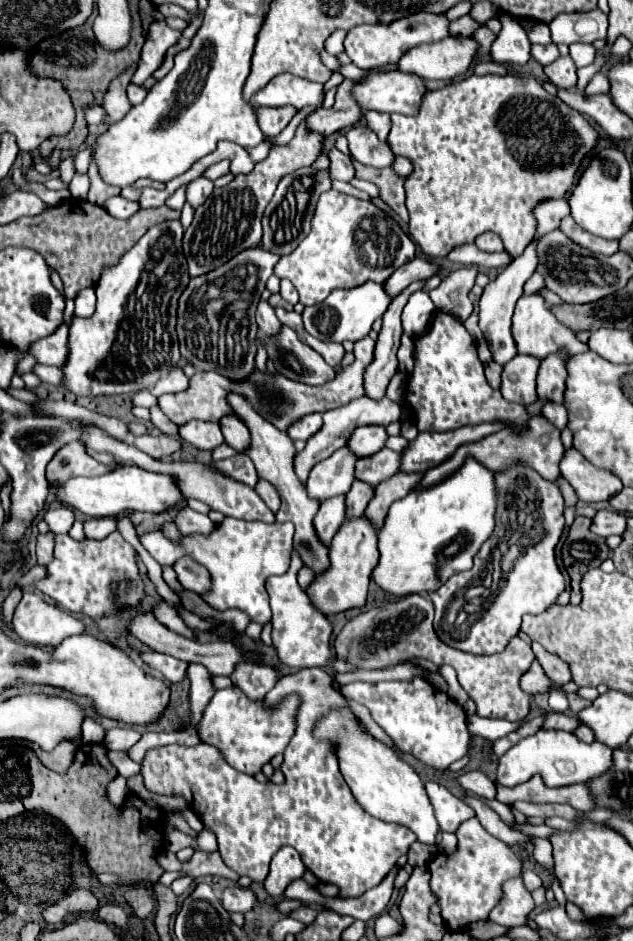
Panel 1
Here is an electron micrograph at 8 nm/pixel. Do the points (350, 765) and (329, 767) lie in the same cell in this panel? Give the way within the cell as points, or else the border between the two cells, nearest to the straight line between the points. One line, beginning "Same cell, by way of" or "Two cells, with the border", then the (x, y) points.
Two cells, with the border (329, 713), (317, 722), (314, 735), (318, 739), (334, 741), (340, 771), (345, 782), (351, 788), (351, 792), (361, 805), (361, 808), (372, 816)

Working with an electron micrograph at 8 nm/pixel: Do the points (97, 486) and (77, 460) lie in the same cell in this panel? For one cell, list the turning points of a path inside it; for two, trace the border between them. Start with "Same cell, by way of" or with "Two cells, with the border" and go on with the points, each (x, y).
Two cells, with the border (52, 487), (54, 485), (61, 485), (71, 478), (102, 476), (109, 473), (111, 468)

